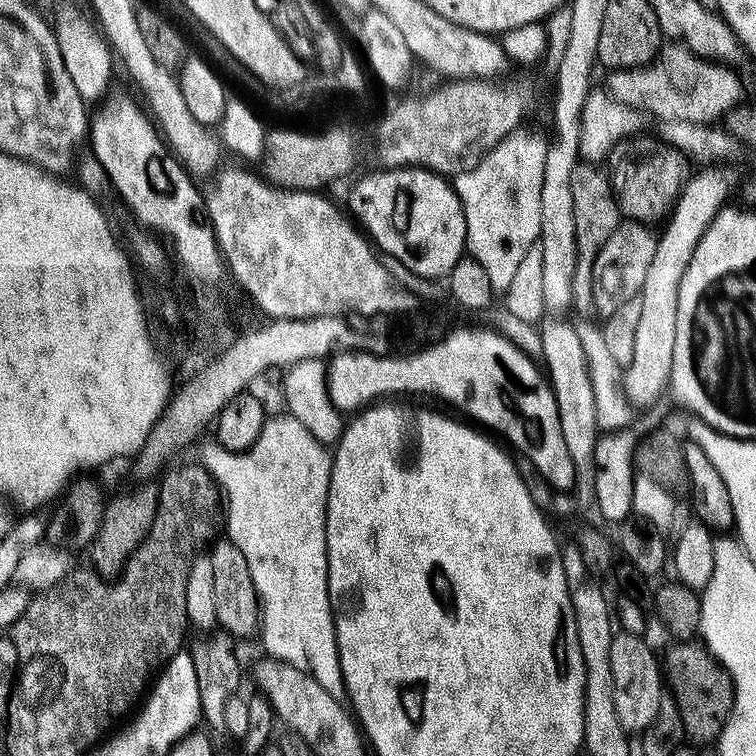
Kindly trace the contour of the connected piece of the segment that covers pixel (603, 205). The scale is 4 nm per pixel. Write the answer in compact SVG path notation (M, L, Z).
M581 162L574 166L570 178L570 190L573 191L575 245L578 248L578 260L575 262L573 289L571 290L573 311L589 316L595 311L593 278L595 276L598 251L606 244L607 238L614 232L622 217L616 197L607 175L597 165Z

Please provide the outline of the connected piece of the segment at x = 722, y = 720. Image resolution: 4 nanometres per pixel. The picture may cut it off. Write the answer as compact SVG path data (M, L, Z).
M672 642L669 645L668 653L662 656L662 676L678 706L685 737L696 746L715 745L732 709L732 680L703 643Z

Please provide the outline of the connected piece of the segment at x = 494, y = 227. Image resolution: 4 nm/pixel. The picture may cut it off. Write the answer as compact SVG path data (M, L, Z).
M524 131L511 132L482 157L474 170L466 170L454 180L466 218L467 255L482 262L496 294L506 293L526 250L540 238L542 170L548 140L545 133Z

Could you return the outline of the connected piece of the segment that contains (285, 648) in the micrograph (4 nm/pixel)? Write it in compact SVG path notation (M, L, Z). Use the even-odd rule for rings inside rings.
M289 414L282 416L269 415L265 419L262 426L262 434L258 434L258 442L254 442L254 446L245 452L231 452L222 447L222 445L209 442L198 456L199 463L204 468L217 485L222 489L223 499L226 501L226 520L228 516L228 532L227 539L234 542L234 546L238 546L238 550L242 550L242 554L246 558L246 562L250 566L250 578L254 578L254 590L260 599L260 630L259 639L264 639L264 648L269 657L274 660L281 660L290 666L297 668L302 672L307 672L309 676L313 676L318 682L318 686L322 686L322 690L326 690L326 694L340 698L345 695L344 679L342 678L342 670L340 669L340 659L338 658L338 642L336 641L336 631L334 630L334 622L332 621L332 607L330 606L330 598L328 597L328 551L326 550L326 510L328 509L328 491L330 490L330 474L332 473L332 456L329 449L322 445L302 426L301 422Z

